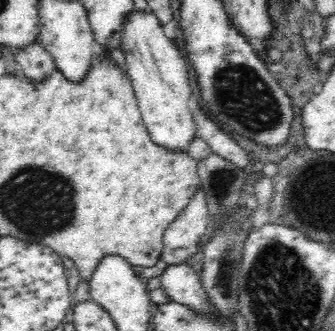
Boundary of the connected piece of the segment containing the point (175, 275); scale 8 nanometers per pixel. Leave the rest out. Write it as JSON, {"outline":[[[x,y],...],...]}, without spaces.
{"outline":[[[192,262],[167,264],[160,275],[160,283],[170,300],[184,302],[200,310],[207,308],[204,306],[206,299],[199,272],[192,269]]]}

